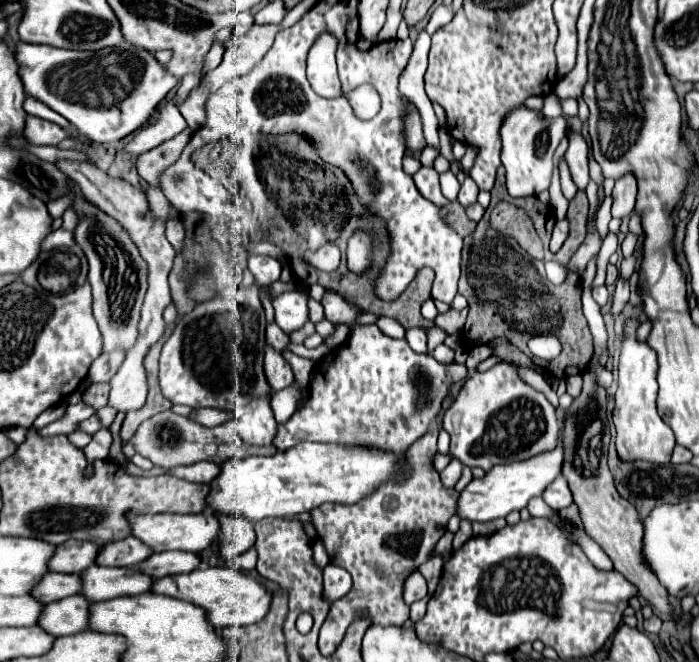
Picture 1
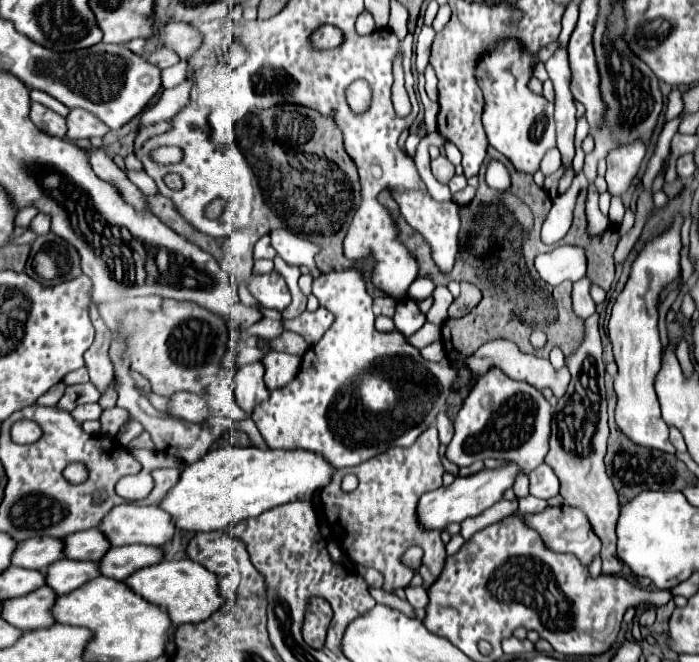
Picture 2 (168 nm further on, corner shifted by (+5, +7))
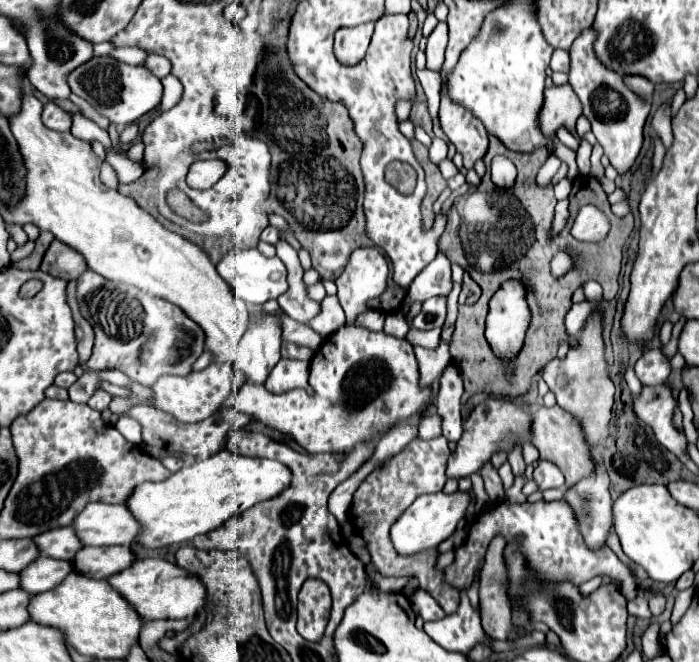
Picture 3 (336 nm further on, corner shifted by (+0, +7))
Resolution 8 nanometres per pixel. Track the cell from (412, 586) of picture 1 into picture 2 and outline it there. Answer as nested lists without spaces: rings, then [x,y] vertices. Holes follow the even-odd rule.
[[[407,587],[407,589],[405,589],[405,595],[407,595],[407,601],[409,601],[415,609],[425,609],[425,607],[427,607],[429,595],[427,595],[427,589],[425,589],[425,587]]]

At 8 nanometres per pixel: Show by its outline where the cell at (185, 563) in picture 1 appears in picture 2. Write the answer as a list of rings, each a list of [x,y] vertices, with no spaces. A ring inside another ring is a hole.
[[[123,545],[109,549],[99,565],[101,575],[123,581],[135,569],[143,569],[147,565],[155,565],[161,561],[161,551],[157,547],[143,547],[143,545]]]

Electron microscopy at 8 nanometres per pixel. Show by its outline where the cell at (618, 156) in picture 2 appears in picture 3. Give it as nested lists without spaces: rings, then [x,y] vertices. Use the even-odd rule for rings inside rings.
[[[588,27],[588,29],[582,31],[582,35],[570,47],[572,65],[570,65],[570,75],[568,77],[570,77],[572,89],[576,91],[580,103],[582,103],[582,109],[584,109],[586,119],[592,123],[592,133],[596,135],[598,143],[602,145],[604,155],[608,155],[610,165],[618,171],[618,175],[624,175],[626,171],[630,171],[630,167],[636,163],[636,157],[640,155],[640,149],[642,149],[642,143],[644,143],[642,129],[644,129],[644,123],[646,123],[648,113],[650,113],[650,103],[638,99],[638,95],[634,95],[624,85],[622,77],[616,75],[616,71],[608,71],[608,67],[604,67],[604,63],[600,63],[600,59],[596,59],[596,53],[594,53],[592,43],[596,43],[596,29],[594,27]]]

